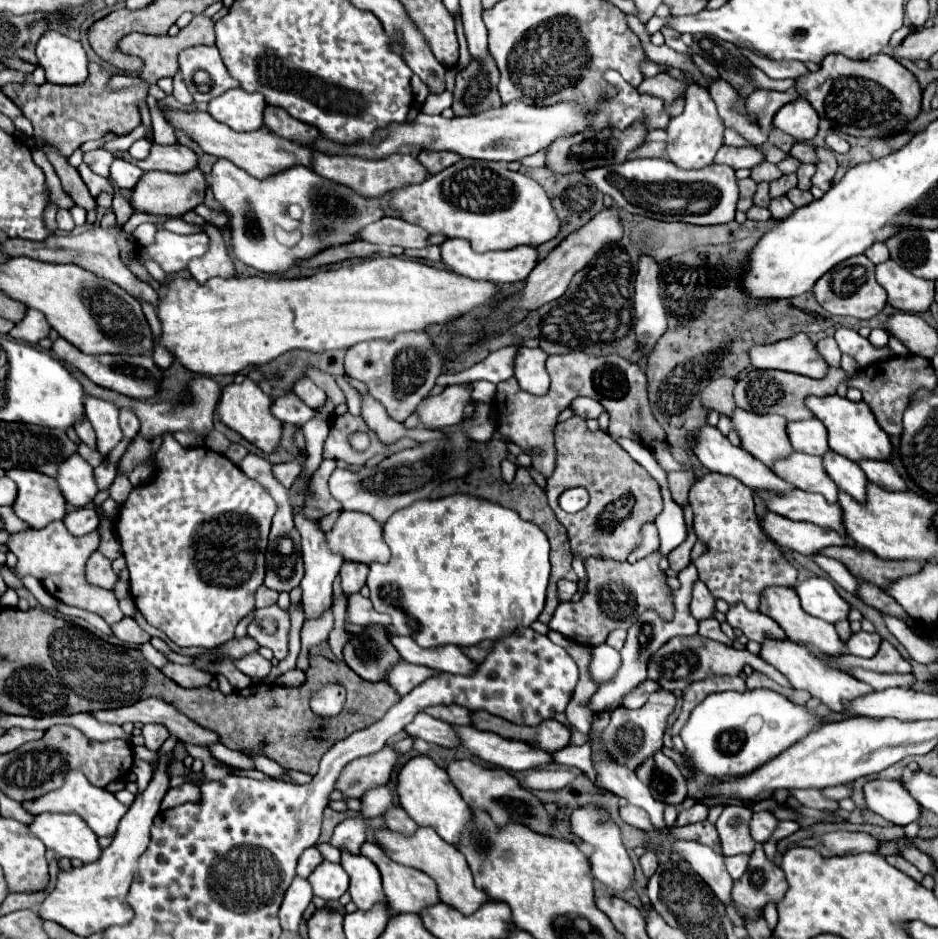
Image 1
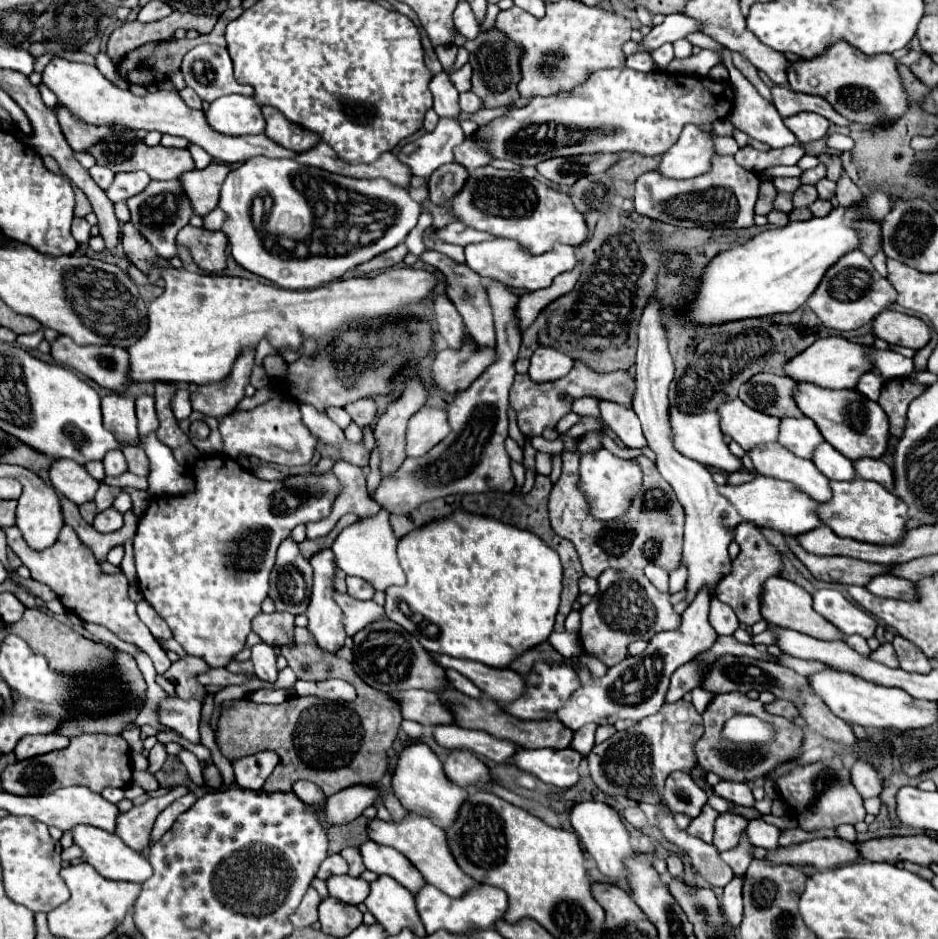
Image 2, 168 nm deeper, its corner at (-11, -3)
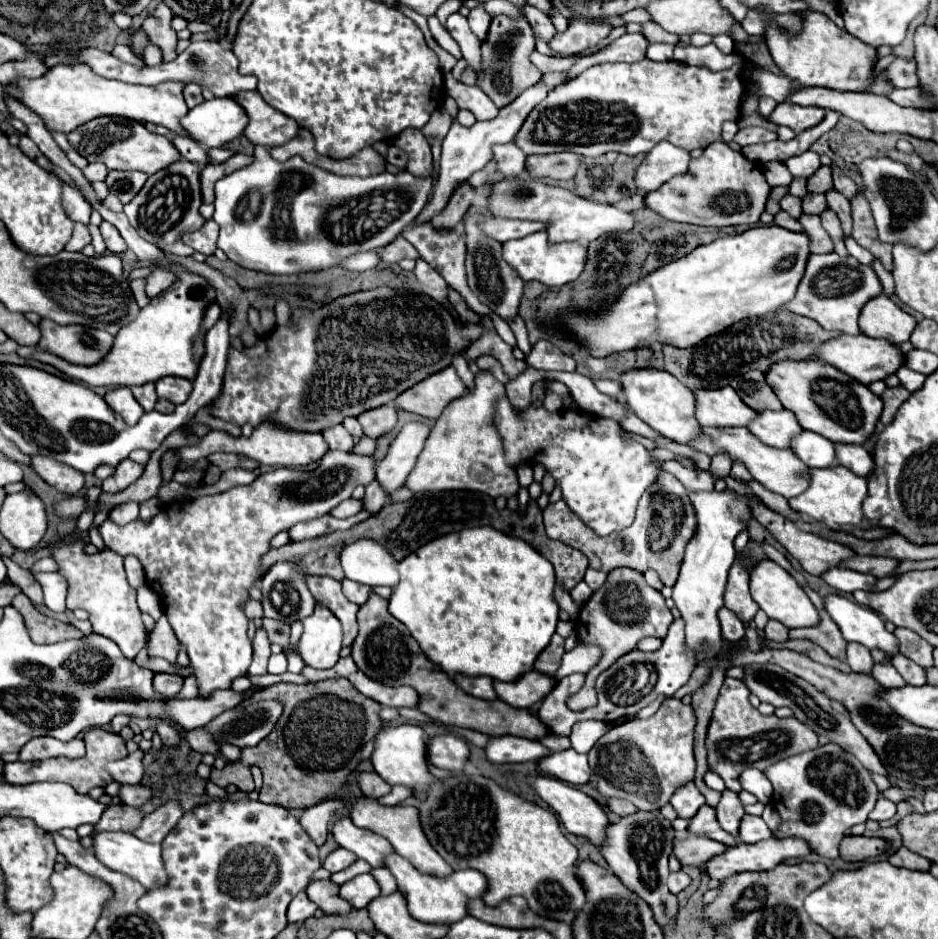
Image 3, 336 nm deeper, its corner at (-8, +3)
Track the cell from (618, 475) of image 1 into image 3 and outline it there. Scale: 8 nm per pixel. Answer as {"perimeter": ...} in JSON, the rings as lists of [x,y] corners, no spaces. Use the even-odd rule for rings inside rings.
{"perimeter":[[[660,473],[660,479],[652,483],[652,487],[648,487],[648,491],[642,495],[634,523],[624,531],[612,533],[608,537],[598,537],[592,529],[584,527],[584,523],[580,523],[572,511],[568,511],[568,505],[564,501],[558,501],[554,505],[548,503],[544,509],[544,527],[550,539],[562,541],[564,545],[582,551],[588,557],[592,569],[612,571],[618,567],[628,567],[638,573],[652,569],[658,573],[664,585],[672,587],[680,573],[684,549],[696,533],[696,513],[684,485],[674,475]],[[652,527],[660,529],[660,535],[650,535]]]}

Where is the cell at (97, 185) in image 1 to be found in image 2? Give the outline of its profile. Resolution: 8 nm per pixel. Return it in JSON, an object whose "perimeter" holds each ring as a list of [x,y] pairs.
{"perimeter":[[[179,179],[173,181],[151,181],[147,189],[143,189],[137,197],[127,199],[127,207],[131,211],[131,223],[141,231],[141,235],[155,247],[159,257],[171,259],[177,255],[175,251],[175,235],[179,229],[183,229],[189,223],[189,217],[193,215],[193,209],[183,197]]]}

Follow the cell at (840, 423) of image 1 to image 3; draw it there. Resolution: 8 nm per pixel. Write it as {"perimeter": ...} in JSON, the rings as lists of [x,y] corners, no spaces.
{"perimeter":[[[802,359],[802,361],[778,361],[772,363],[764,373],[766,383],[772,387],[784,409],[792,411],[802,429],[814,431],[832,443],[864,443],[880,419],[882,399],[874,395],[864,383],[858,383],[844,371],[822,359]]]}

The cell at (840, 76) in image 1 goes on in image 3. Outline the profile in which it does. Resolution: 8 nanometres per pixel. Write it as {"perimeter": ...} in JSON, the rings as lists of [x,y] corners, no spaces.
{"perimeter":[[[806,9],[802,11],[800,33],[788,33],[774,23],[764,27],[764,39],[774,63],[784,75],[798,81],[804,87],[828,87],[840,91],[866,91],[868,83],[874,81],[872,65],[876,63],[876,49],[864,45],[848,31],[836,27],[824,13]]]}

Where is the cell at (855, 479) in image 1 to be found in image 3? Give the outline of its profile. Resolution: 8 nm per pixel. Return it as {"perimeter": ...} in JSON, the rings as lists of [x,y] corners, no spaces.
{"perimeter":[[[800,431],[798,435],[794,435],[790,449],[808,467],[828,467],[836,463],[834,443],[812,431]]]}

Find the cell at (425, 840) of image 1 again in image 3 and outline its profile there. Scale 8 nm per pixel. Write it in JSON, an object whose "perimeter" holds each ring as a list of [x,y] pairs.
{"perimeter":[[[360,797],[358,801],[352,803],[350,819],[356,827],[370,829],[376,835],[388,839],[390,845],[394,847],[394,851],[398,855],[404,855],[404,859],[408,859],[418,871],[432,873],[432,875],[450,875],[452,873],[452,867],[448,867],[448,863],[444,863],[444,859],[440,859],[440,855],[436,855],[436,851],[432,849],[428,839],[424,839],[424,831],[420,831],[420,821],[418,821],[414,807],[406,807],[406,805],[386,807],[386,805],[380,805],[372,797]]]}

